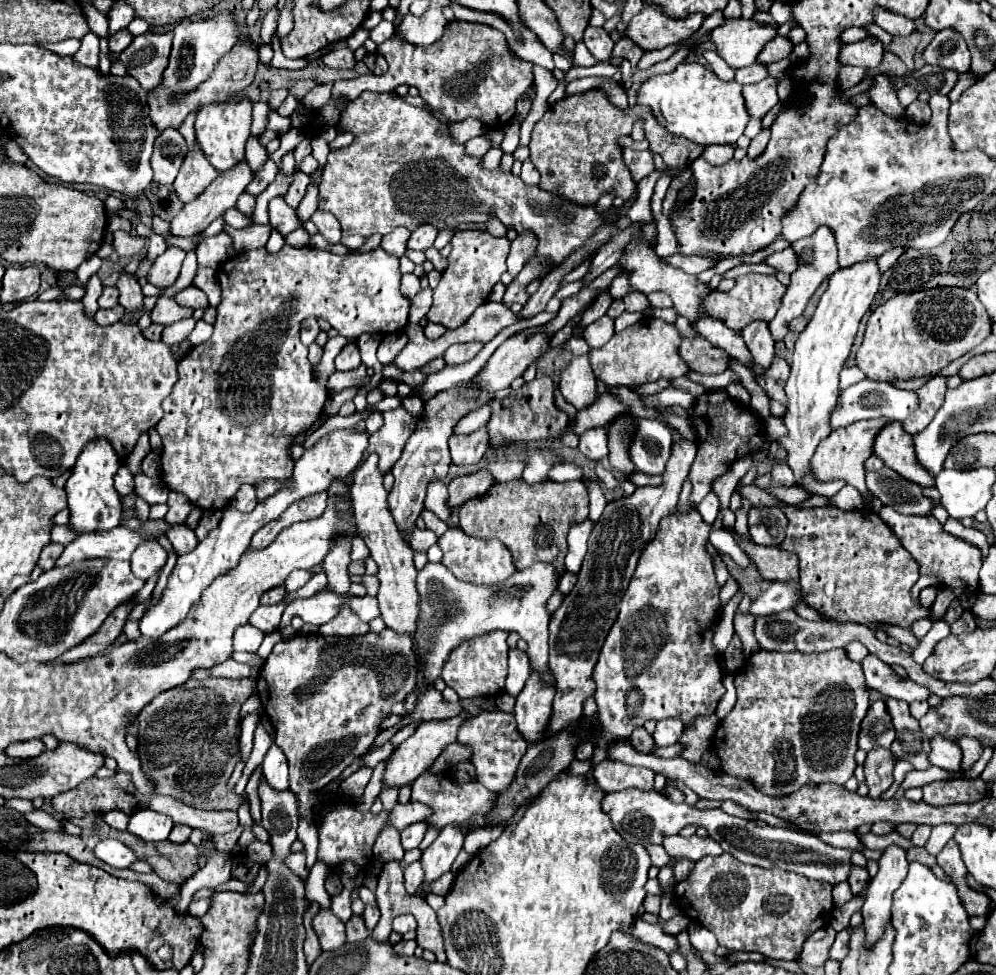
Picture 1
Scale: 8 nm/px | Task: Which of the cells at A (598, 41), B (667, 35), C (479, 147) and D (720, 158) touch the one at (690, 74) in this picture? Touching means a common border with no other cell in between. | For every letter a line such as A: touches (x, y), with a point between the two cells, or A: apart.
A: apart
B: apart
C: apart
D: touches (718, 143)

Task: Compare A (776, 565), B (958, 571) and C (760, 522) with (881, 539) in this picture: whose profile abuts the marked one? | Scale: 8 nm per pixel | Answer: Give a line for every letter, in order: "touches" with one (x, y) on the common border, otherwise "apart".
A: touches (796, 556)
B: touches (900, 543)
C: touches (783, 513)

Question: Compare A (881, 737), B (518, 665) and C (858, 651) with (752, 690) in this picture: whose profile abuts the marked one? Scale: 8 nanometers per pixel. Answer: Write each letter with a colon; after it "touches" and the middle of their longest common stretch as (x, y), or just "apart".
A: touches (860, 723)
B: apart
C: touches (850, 658)

